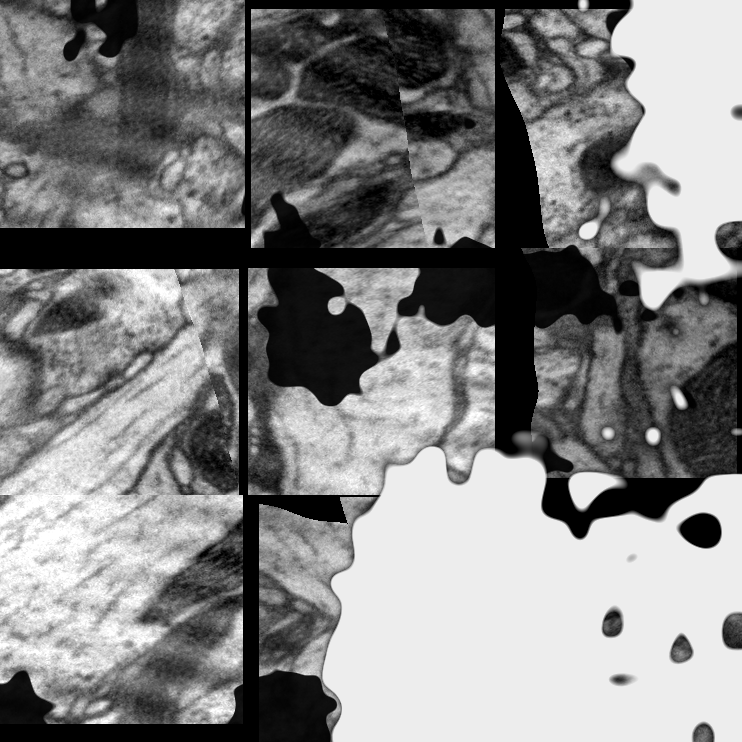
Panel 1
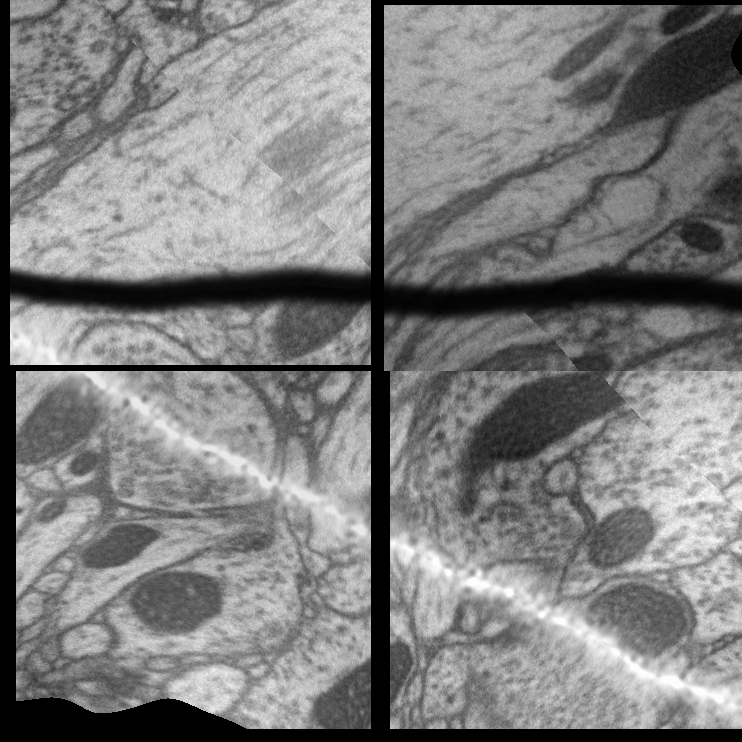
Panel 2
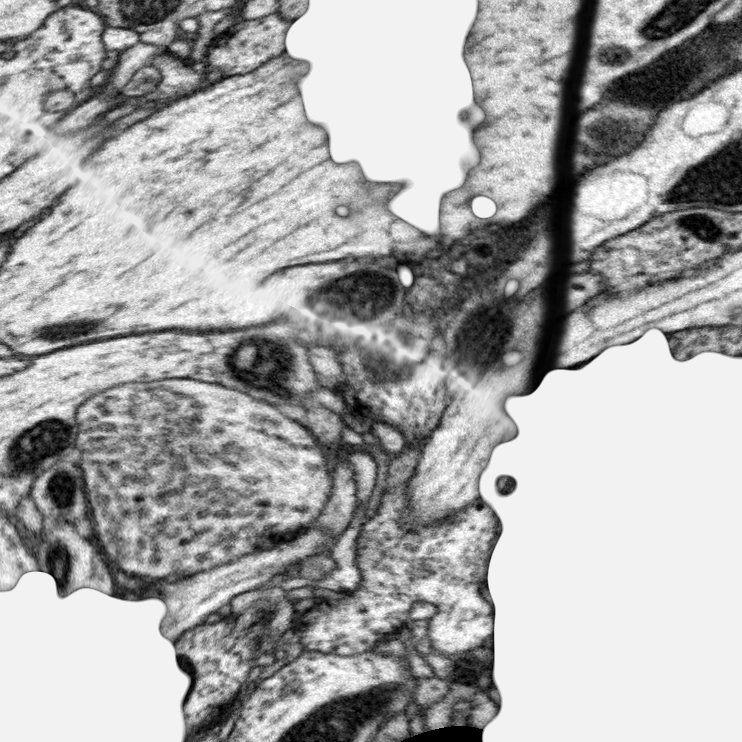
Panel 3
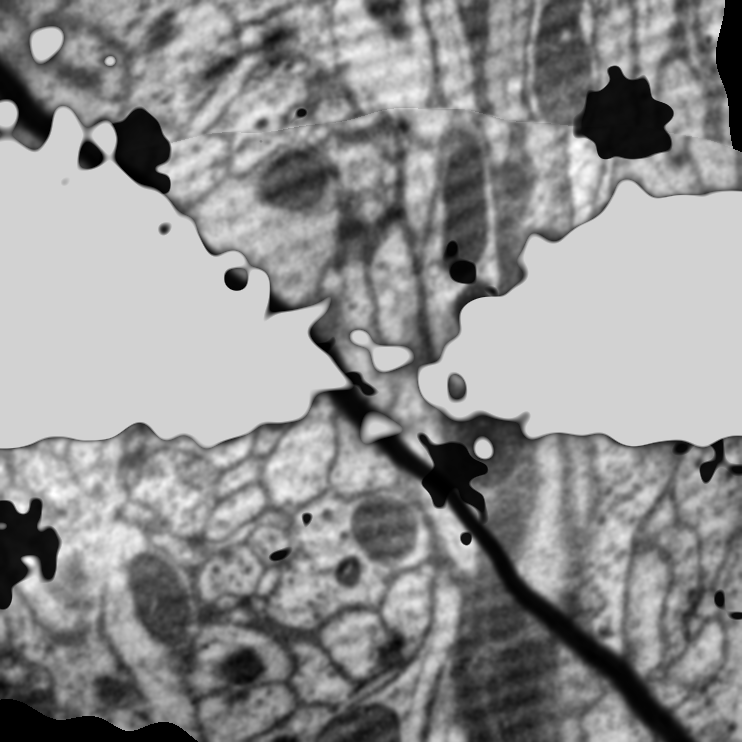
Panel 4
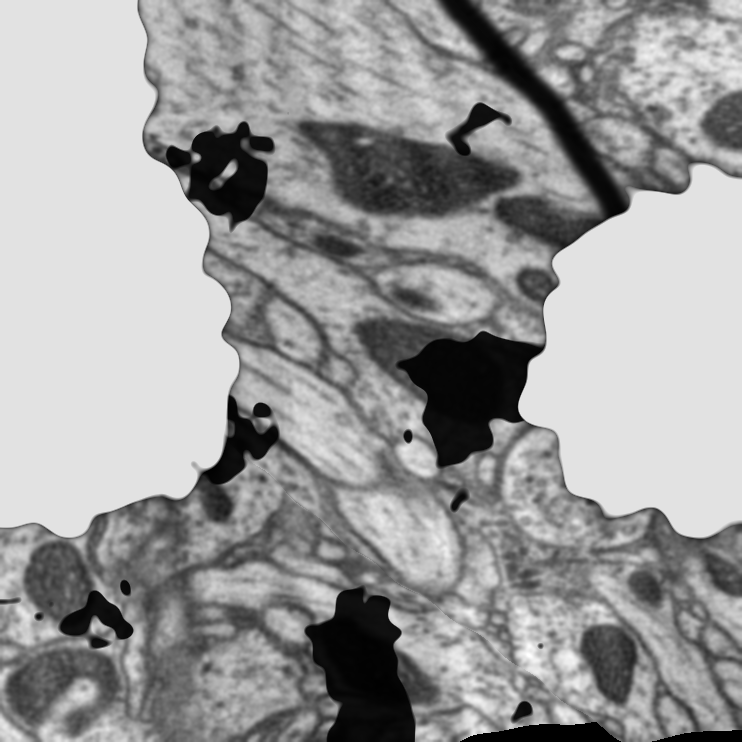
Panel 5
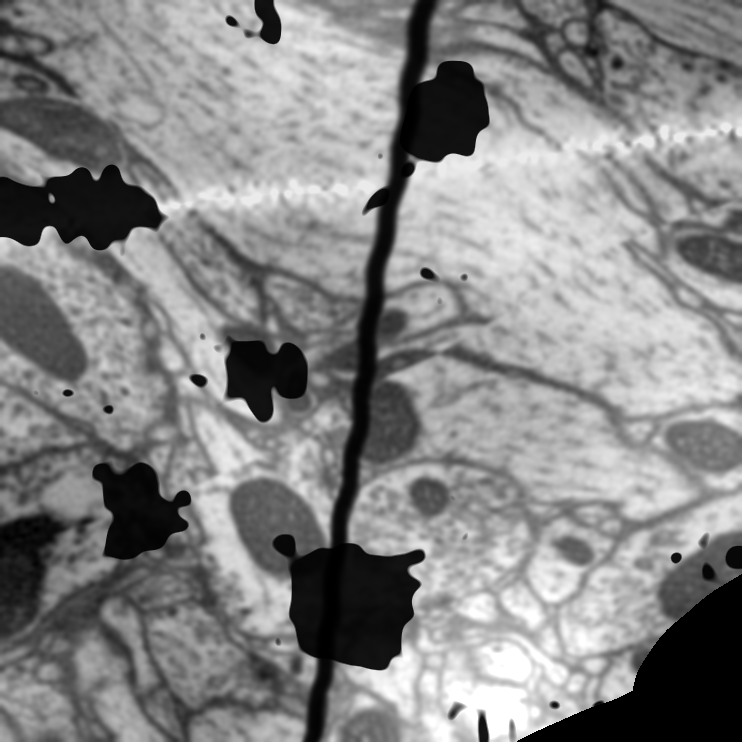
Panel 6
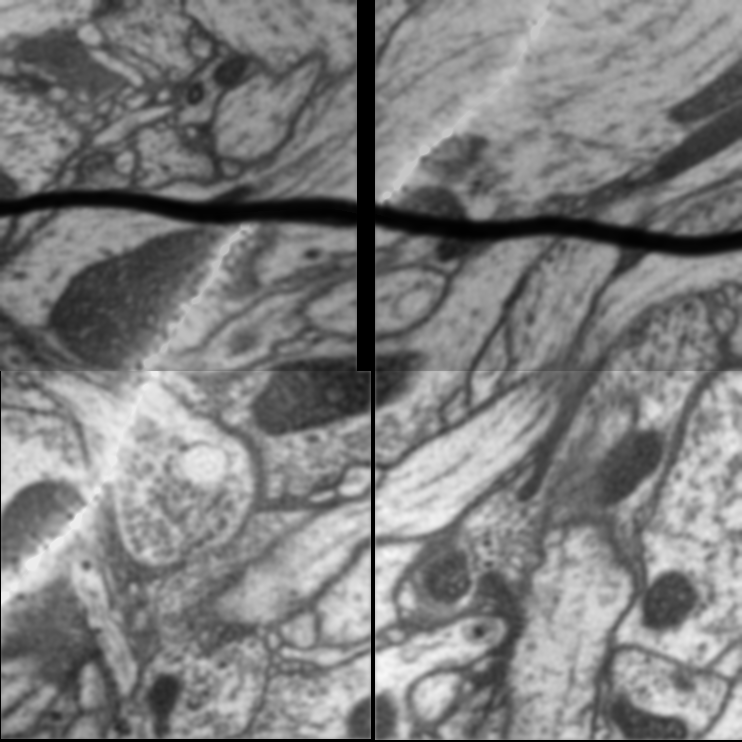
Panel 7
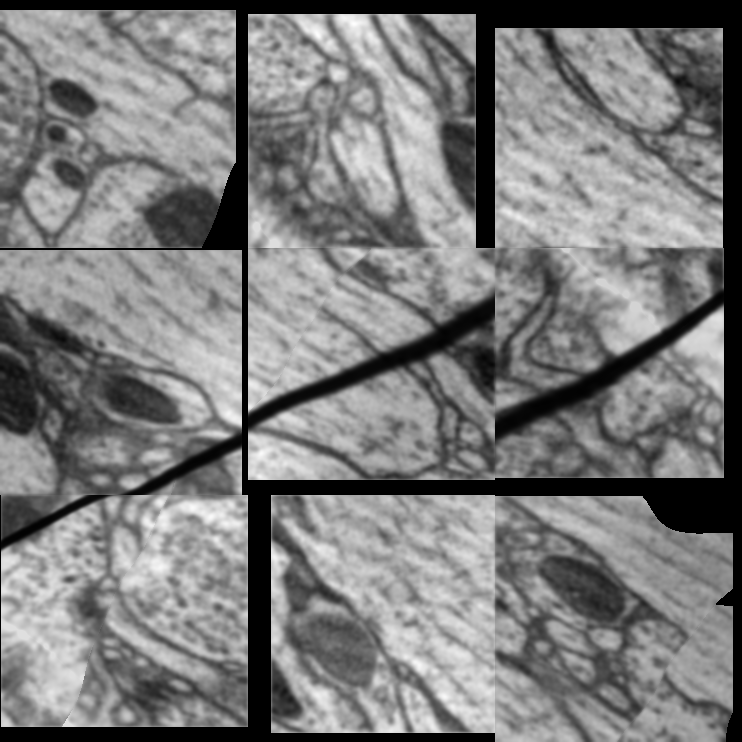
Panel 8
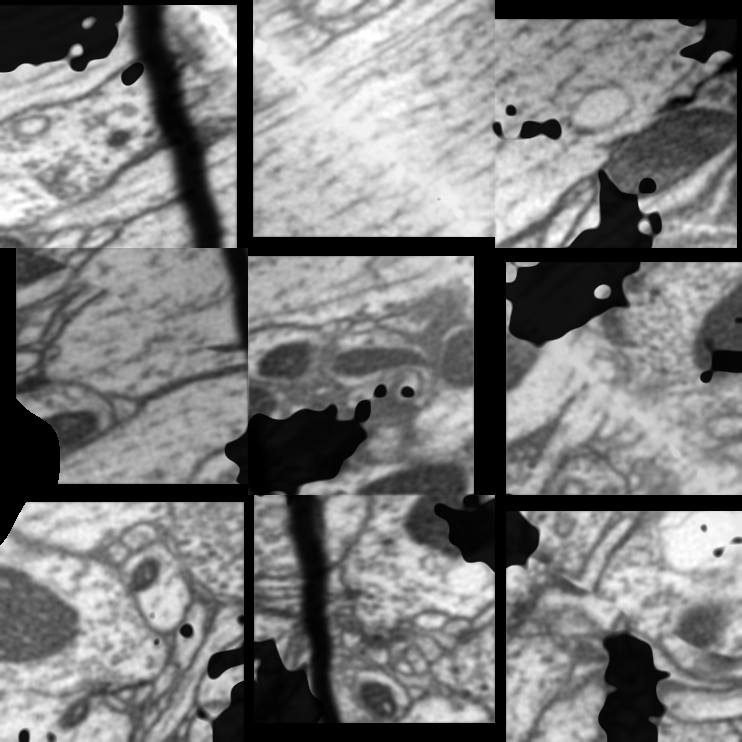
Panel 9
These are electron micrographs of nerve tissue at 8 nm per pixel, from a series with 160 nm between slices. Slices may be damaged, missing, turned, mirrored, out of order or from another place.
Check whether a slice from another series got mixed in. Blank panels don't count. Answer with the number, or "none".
4

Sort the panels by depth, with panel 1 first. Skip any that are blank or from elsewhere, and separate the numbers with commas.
1, 7, 5, 2, 3, 8, 9, 6

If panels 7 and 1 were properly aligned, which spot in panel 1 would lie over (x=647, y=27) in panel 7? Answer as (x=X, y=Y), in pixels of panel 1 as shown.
(x=82, y=552)

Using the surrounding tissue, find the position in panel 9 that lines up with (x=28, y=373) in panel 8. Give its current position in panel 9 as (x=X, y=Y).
(x=435, y=347)

